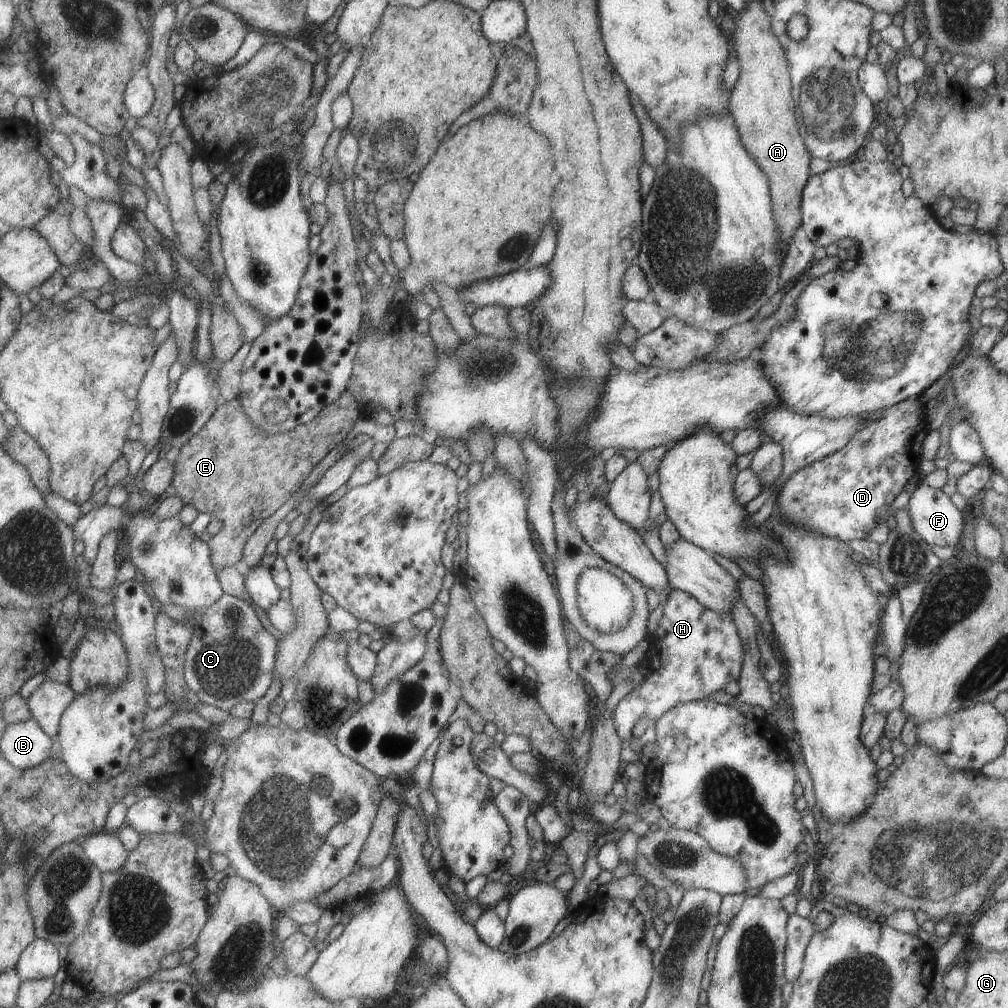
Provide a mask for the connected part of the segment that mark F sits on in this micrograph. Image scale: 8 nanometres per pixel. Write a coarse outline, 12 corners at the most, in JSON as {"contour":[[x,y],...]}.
{"contour":[[916,484],[906,506],[930,546],[959,543],[961,512],[941,489]]}

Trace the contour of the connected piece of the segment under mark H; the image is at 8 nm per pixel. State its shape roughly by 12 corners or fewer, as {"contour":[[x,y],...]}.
{"contour":[[672,589],[649,675],[612,710],[624,741],[640,718],[737,680],[729,613]]}

